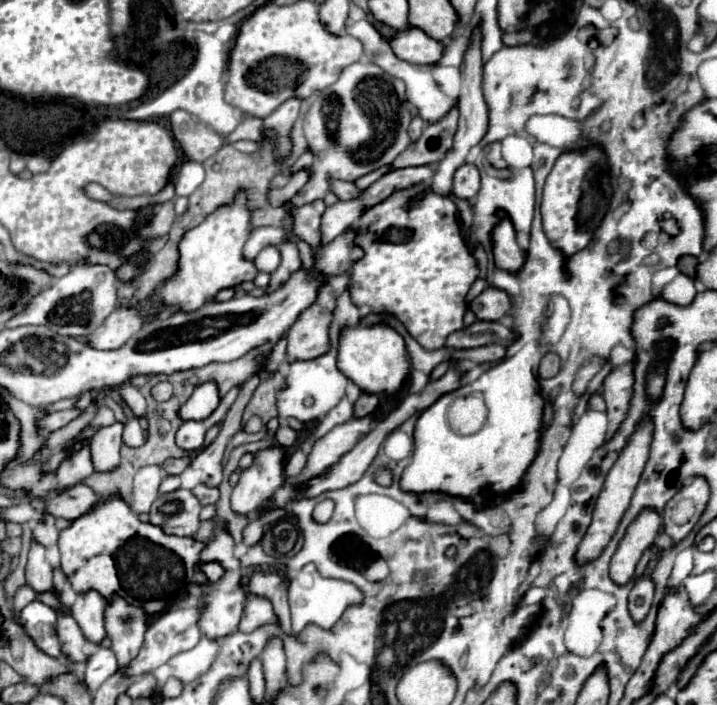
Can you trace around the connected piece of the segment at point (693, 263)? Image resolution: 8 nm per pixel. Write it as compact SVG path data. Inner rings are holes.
M684 256L678 262L678 270L690 278L696 278L696 266L698 266L698 258L694 256Z

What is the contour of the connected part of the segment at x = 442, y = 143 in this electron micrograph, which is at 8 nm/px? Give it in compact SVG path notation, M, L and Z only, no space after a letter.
M452 110L444 122L436 122L436 126L426 126L422 138L412 142L396 162L392 162L392 170L404 166L420 166L420 164L436 164L452 150L452 138L456 134L456 118L458 110Z

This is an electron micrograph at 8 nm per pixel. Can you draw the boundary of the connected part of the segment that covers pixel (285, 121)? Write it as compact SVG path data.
M288 98L286 102L282 102L266 120L264 126L276 130L276 138L280 142L278 146L278 156L288 156L290 154L290 142L288 142L288 132L294 124L294 120L298 118L300 112L300 98Z

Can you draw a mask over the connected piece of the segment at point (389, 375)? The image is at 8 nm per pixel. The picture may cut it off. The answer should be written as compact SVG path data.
M354 326L346 328L344 338L340 340L340 350L338 350L338 368L364 392L368 394L384 394L392 396L396 394L406 378L410 376L410 360L408 360L408 350L402 340L402 336L384 326Z

